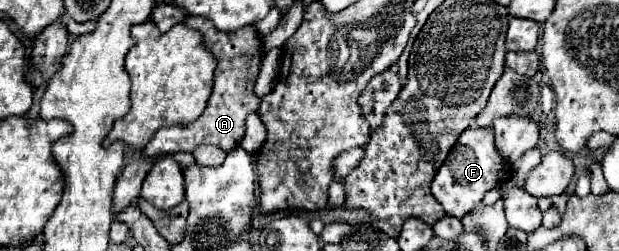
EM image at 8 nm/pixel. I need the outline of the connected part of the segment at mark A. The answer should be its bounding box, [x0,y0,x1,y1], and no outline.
[143,16,263,156]

